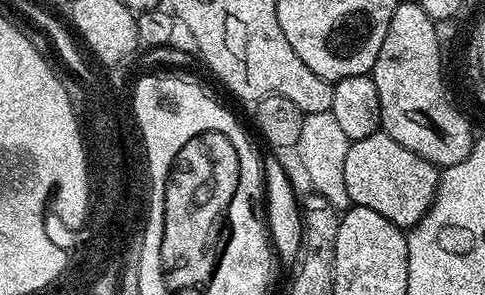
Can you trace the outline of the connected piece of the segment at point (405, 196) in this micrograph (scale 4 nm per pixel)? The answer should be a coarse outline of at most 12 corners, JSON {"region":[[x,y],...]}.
{"region":[[386,132],[350,141],[352,205],[410,230],[440,169]]}

